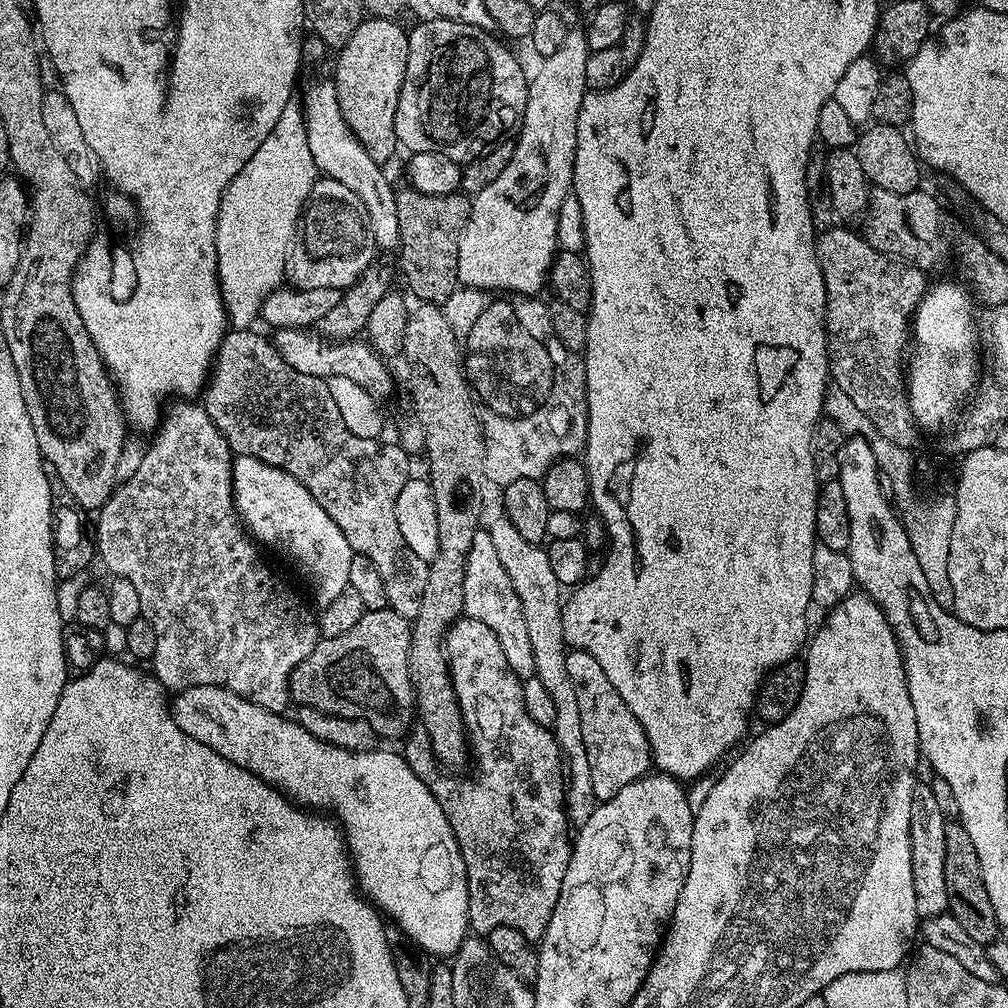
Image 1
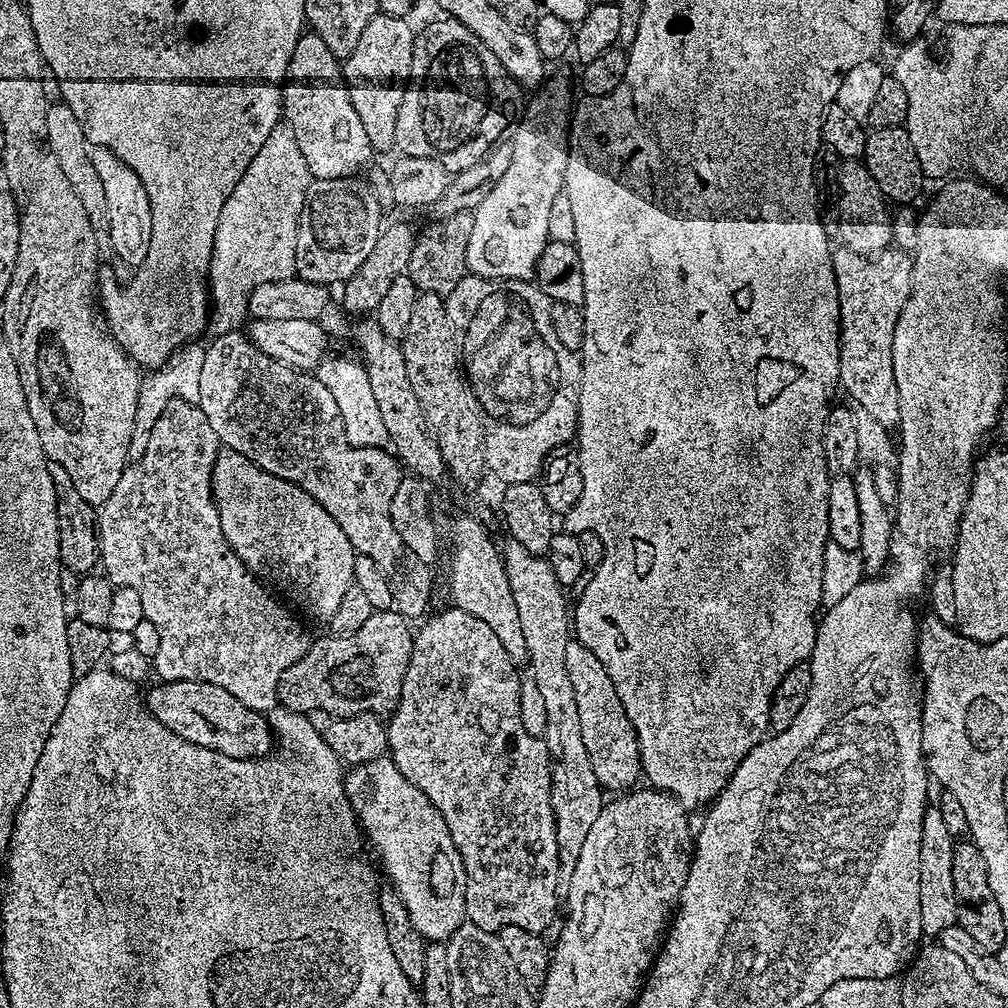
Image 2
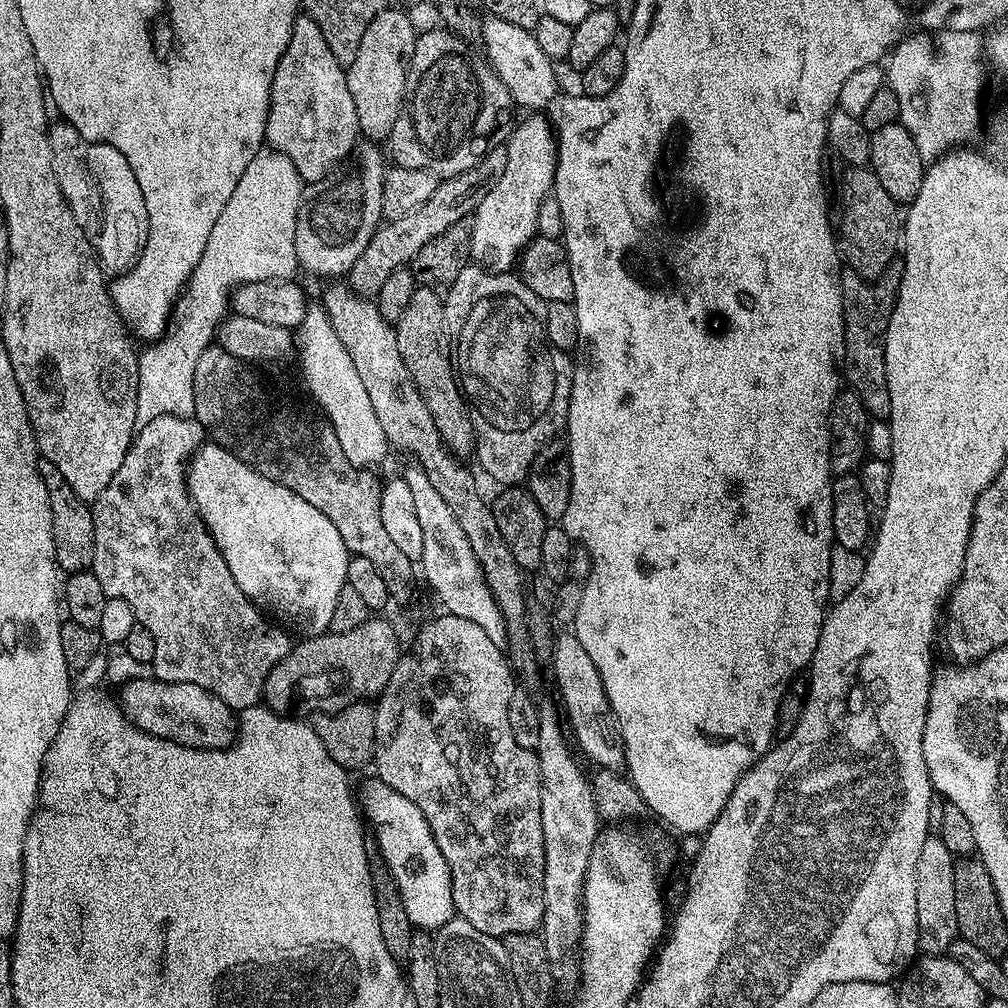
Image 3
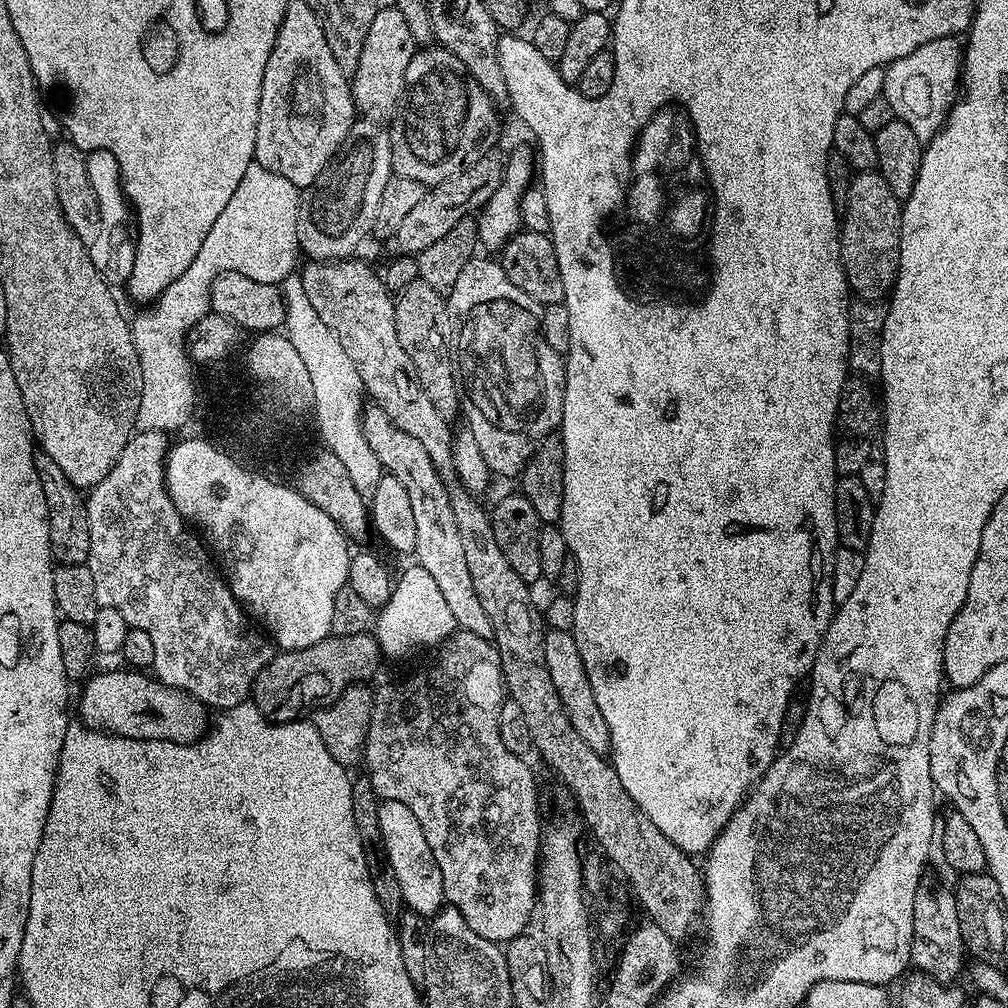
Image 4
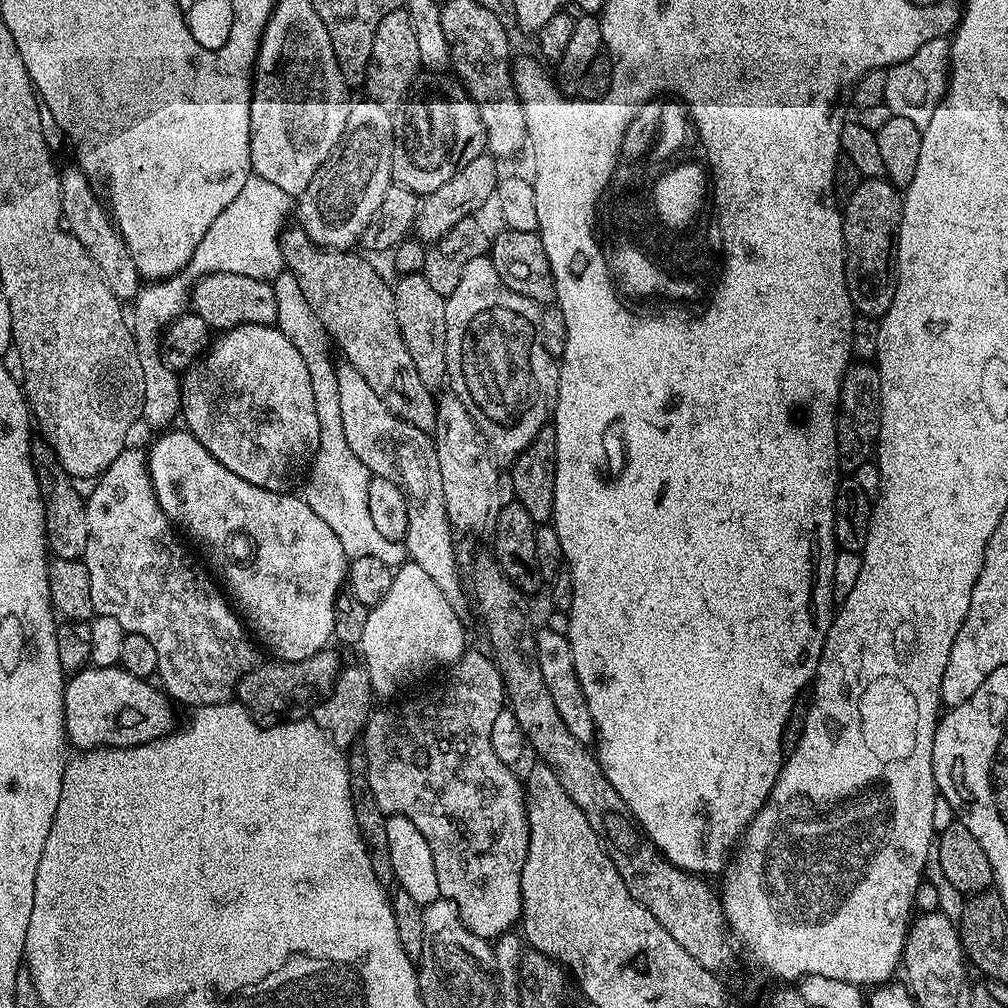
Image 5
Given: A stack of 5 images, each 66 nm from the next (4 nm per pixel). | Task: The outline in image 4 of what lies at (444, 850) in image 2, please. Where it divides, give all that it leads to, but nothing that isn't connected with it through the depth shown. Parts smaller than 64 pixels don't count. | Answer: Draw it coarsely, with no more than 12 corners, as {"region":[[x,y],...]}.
{"region":[[380,800],[380,839],[405,905],[429,918],[446,904],[442,870],[418,818]]}

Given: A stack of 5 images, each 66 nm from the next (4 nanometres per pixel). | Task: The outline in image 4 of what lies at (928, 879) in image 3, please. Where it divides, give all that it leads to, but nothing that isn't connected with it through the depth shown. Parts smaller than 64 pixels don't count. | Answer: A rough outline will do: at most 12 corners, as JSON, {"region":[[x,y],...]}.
{"region":[[922,884],[911,963],[937,982],[965,971],[955,895]]}

